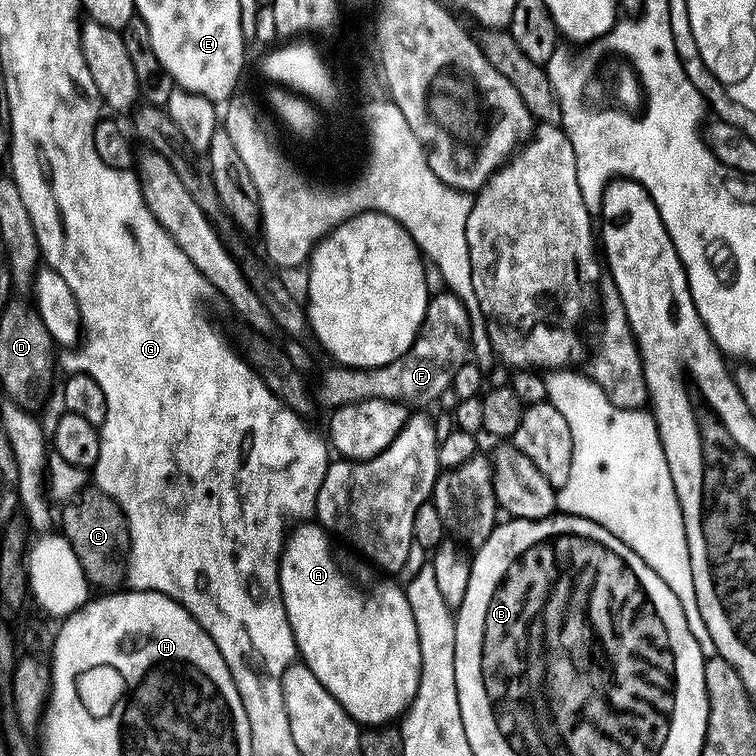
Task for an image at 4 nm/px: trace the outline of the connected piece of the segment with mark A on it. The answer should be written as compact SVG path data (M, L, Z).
M302 522L287 533L284 550L280 554L280 593L284 595L284 609L296 639L296 650L299 659L310 670L314 670L314 674L322 682L322 686L326 686L326 690L330 690L330 694L334 694L336 701L346 710L346 714L350 714L352 720L361 726L388 726L403 717L409 706L412 705L412 700L418 690L420 676L418 626L415 625L414 614L411 612L410 602L405 589L395 579L381 574L375 567L365 563L363 559L357 558L355 555L352 555L352 557L347 556L344 552L339 552L332 545L331 539L333 540L333 537L328 529L319 523Z

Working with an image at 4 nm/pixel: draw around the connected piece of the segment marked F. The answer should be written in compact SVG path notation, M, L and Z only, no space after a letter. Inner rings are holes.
M440 290L437 296L435 293L428 301L420 332L402 359L384 368L332 366L324 376L324 385L320 388L321 398L332 410L372 399L392 400L405 406L434 403L443 392L447 393L451 389L454 374L469 359L468 335L472 332L472 324L464 308L467 308L465 301L451 292Z

